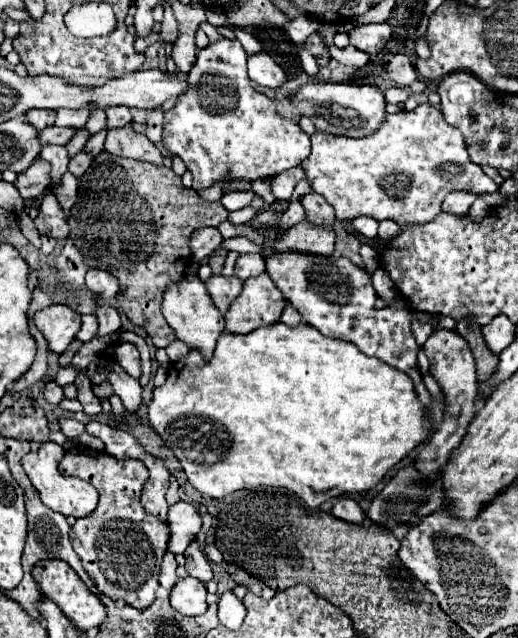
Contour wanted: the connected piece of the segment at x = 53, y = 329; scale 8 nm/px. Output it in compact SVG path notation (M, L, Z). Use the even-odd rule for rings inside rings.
M55 304L39 310L35 314L35 324L43 336L47 336L49 350L61 354L81 330L81 312L67 304Z

